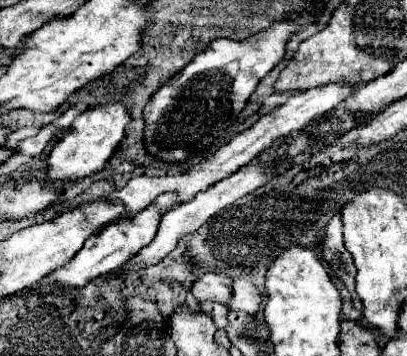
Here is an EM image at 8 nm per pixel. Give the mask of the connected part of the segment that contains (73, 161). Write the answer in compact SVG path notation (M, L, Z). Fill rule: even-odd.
M105 101L77 115L71 129L55 143L49 155L47 177L51 181L75 181L103 169L115 147L121 143L129 121L131 113L127 113L127 107L121 101Z

